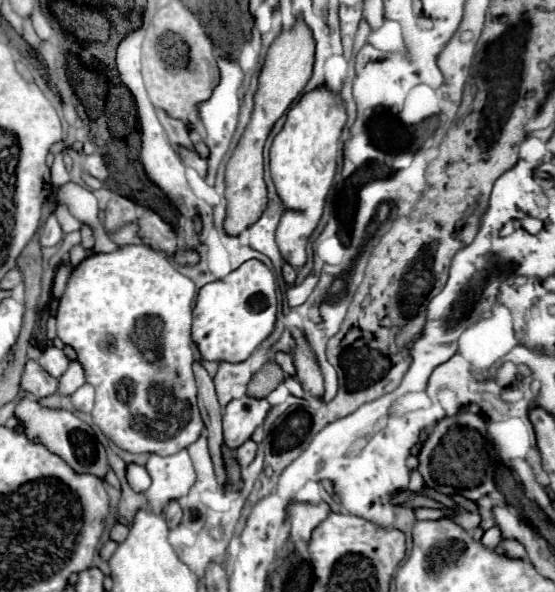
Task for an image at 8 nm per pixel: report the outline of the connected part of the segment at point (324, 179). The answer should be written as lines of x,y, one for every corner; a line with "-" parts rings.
324,85
316,87
304,93
290,107
286,113
286,123
270,147
270,173
284,207
300,211
300,215
318,217
318,224
324,211
326,195
336,175
338,139
346,119
346,107
340,95
332,93

